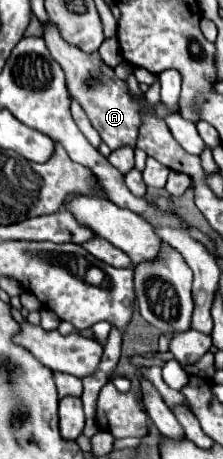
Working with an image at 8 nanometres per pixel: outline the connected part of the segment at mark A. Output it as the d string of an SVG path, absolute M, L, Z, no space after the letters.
M54 23L50 25L44 25L44 41L54 57L54 61L60 63L62 71L66 73L66 85L68 85L68 91L70 95L82 105L82 109L86 111L92 127L100 133L102 141L112 149L120 149L124 145L136 149L136 137L138 137L138 127L142 123L142 105L138 105L128 89L126 89L126 83L122 79L116 77L116 73L104 65L104 61L100 59L98 53L84 53L80 51L78 47L74 45L68 45Z

